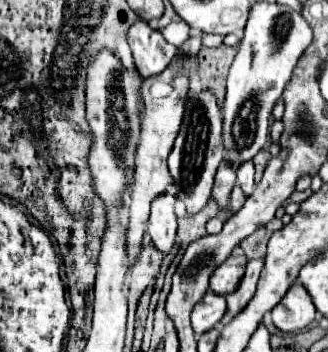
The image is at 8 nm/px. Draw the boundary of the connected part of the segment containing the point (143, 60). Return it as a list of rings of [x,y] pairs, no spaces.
[[[136,20],[130,26],[128,44],[134,56],[136,70],[142,78],[150,78],[162,72],[178,56],[178,48],[168,44],[164,36],[158,30],[152,30],[144,20]]]

